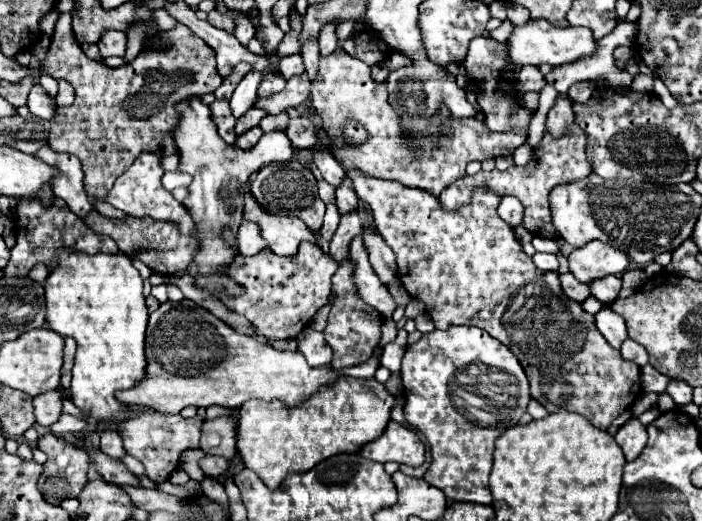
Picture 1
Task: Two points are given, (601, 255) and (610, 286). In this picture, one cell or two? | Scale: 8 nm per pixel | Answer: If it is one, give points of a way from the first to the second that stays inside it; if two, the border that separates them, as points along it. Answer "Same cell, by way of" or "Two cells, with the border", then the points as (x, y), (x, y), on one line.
Two cells, with the border (589, 285), (593, 281), (599, 280), (600, 278), (608, 277), (609, 275), (620, 276)

